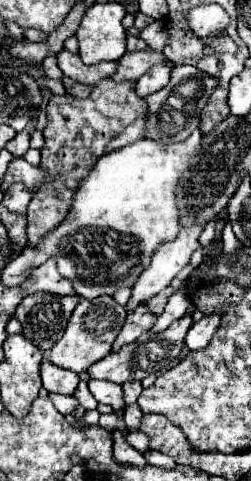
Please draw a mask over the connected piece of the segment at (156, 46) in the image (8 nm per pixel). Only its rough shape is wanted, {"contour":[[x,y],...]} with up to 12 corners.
{"contour":[[155,21],[139,35],[155,51],[168,42],[163,22]]}

